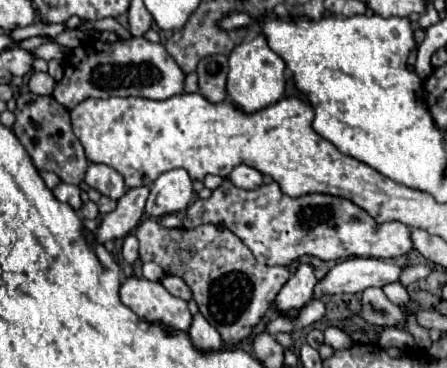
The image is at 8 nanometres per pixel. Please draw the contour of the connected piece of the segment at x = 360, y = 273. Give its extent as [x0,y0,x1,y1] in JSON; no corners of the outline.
[312,257,400,299]

